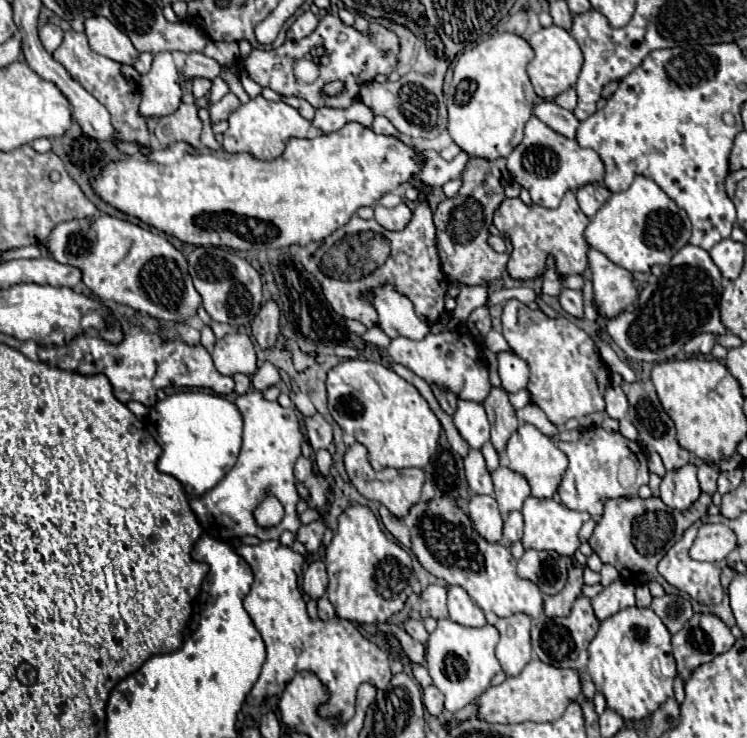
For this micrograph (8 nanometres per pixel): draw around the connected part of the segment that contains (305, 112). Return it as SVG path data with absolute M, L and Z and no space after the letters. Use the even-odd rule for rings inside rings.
M283 96L281 98L283 102L287 102L289 106L293 106L293 108L297 108L299 110L299 114L303 116L303 118L307 118L307 120L313 120L313 116L315 116L315 108L307 102L307 100L303 100L303 98L297 98L297 96Z

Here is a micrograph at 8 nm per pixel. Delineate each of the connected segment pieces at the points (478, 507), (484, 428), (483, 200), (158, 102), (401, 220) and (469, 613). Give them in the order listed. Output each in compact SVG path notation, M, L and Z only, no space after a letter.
M487 494L471 496L467 514L475 524L475 530L487 542L499 542L503 538L503 516L493 496L487 496Z
M457 398L457 410L453 414L453 422L471 448L481 448L489 440L491 424L487 420L483 404Z
M469 158L463 170L463 186L457 196L443 200L435 210L435 226L437 226L437 248L441 258L441 268L449 280L457 280L467 286L485 286L495 282L507 270L509 252L497 254L489 246L489 226L493 224L493 212L505 200L503 192L503 172L499 170L499 162L475 160Z
M159 52L153 56L151 72L141 76L141 108L139 112L147 118L161 118L181 104L179 72L173 64L171 52Z
M401 202L395 208L385 208L385 206L375 206L375 220L385 228L385 230L393 230L399 232L403 230L409 220L411 220L411 210L407 208L405 202Z
M447 586L449 598L447 598L447 606L449 606L449 618L461 626L483 626L487 624L481 608L471 600L471 596L467 594L465 588L461 586Z

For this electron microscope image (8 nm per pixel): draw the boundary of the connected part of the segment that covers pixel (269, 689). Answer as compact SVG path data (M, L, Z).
M259 542L257 546L241 544L235 552L243 556L255 574L251 592L245 596L245 610L267 646L267 660L261 676L247 696L249 704L259 706L265 698L281 694L283 686L301 670L315 672L323 684L331 688L331 704L323 708L323 716L327 716L327 712L343 712L343 716L351 716L355 692L361 682L375 684L377 688L385 688L389 684L393 676L389 668L389 654L363 638L349 620L339 620L337 616L328 621L309 618L297 586L303 566L301 554L287 546L279 546L279 542Z

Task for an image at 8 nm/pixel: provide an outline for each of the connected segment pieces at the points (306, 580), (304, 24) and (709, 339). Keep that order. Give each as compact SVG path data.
M321 560L311 562L305 576L303 576L303 590L313 600L319 600L327 592L327 586L329 586L329 578L327 578L327 572L325 572L325 564Z
M305 12L305 14L301 14L295 22L293 22L293 26L291 26L286 32L286 38L293 38L293 40L301 40L301 38L305 38L305 36L309 36L315 28L317 28L317 16L313 14L313 12Z
M699 334L699 336L693 336L683 346L683 350L689 352L689 354L709 354L713 344L715 344L715 336L713 334Z

